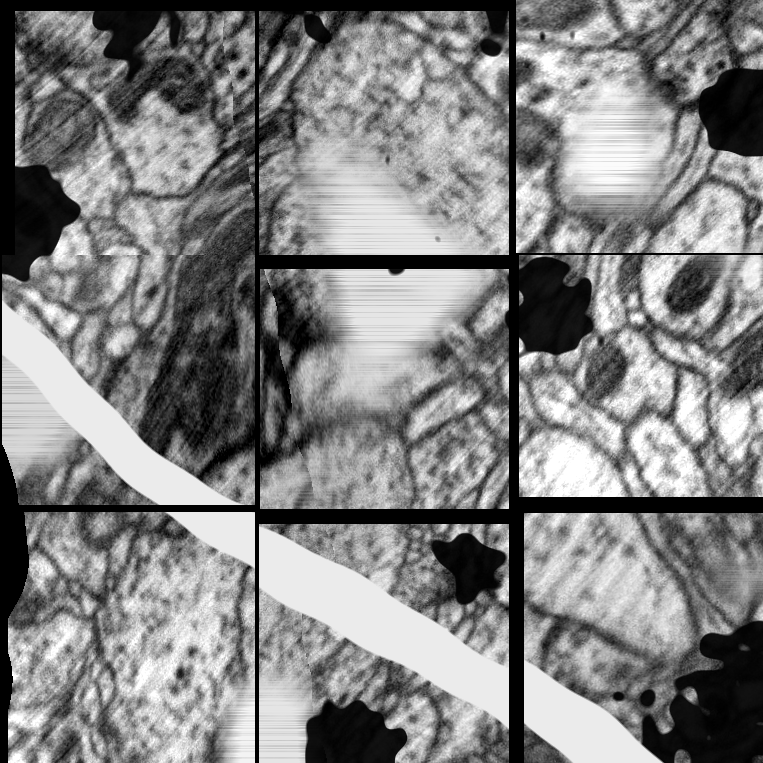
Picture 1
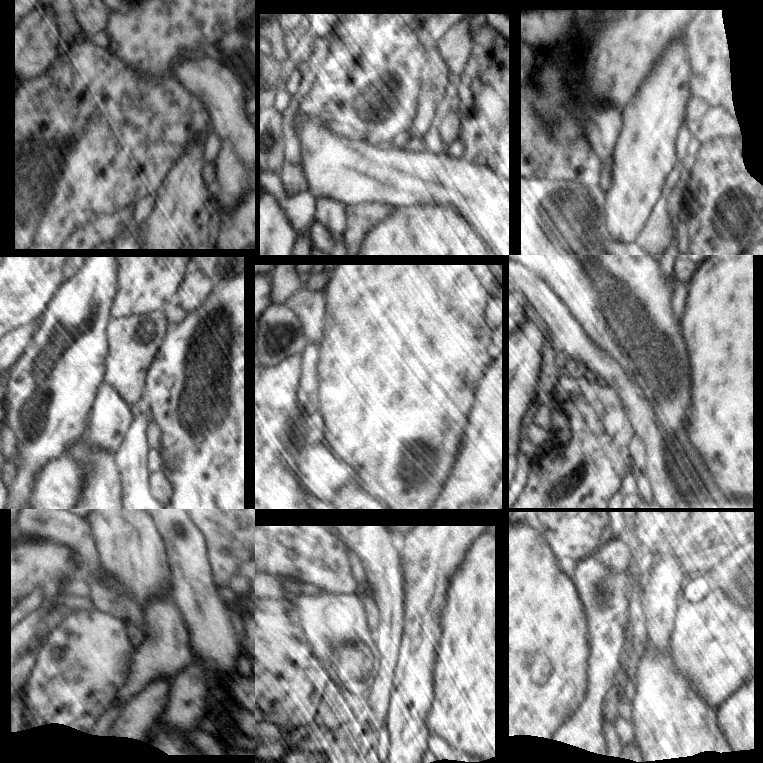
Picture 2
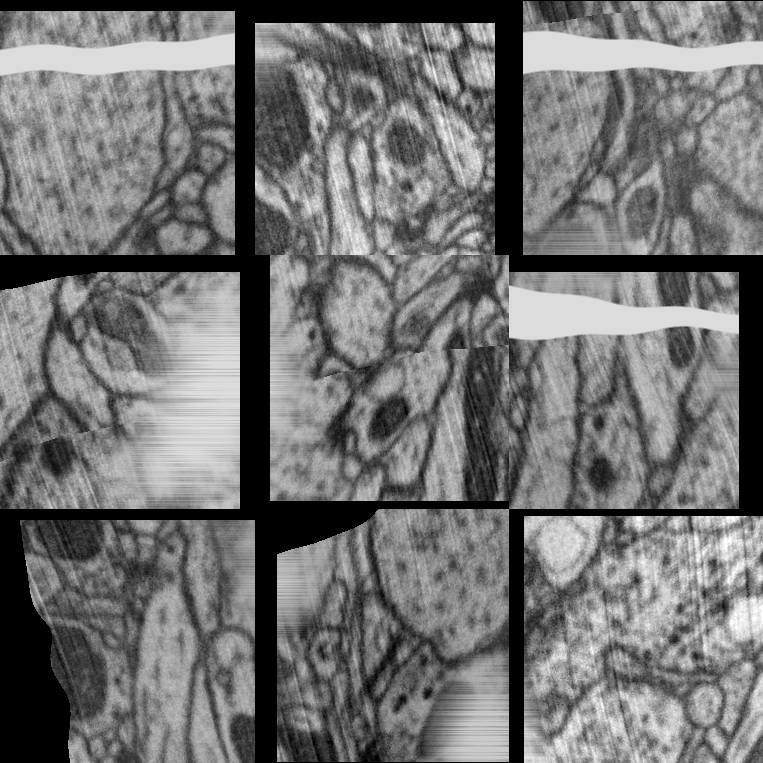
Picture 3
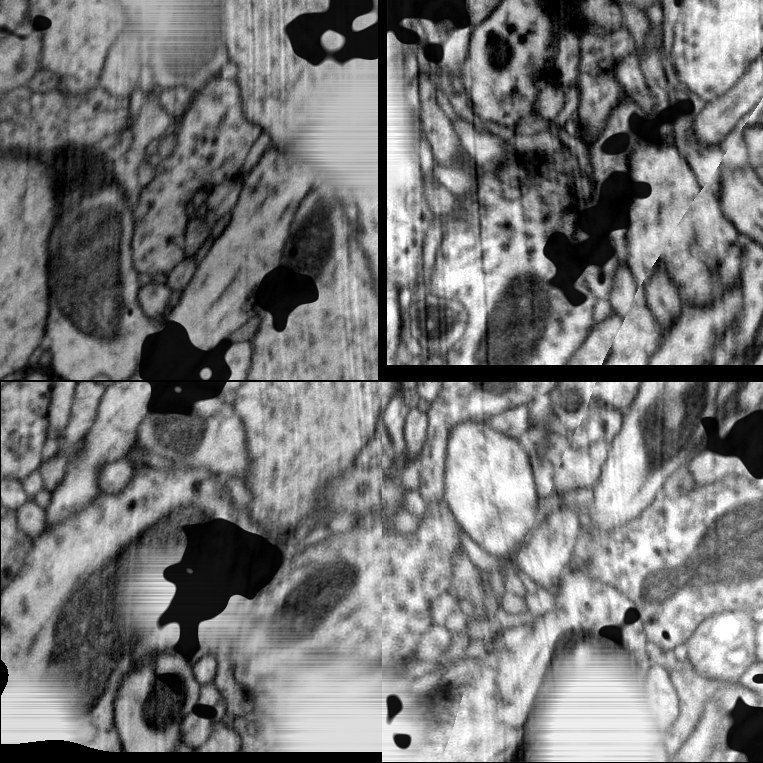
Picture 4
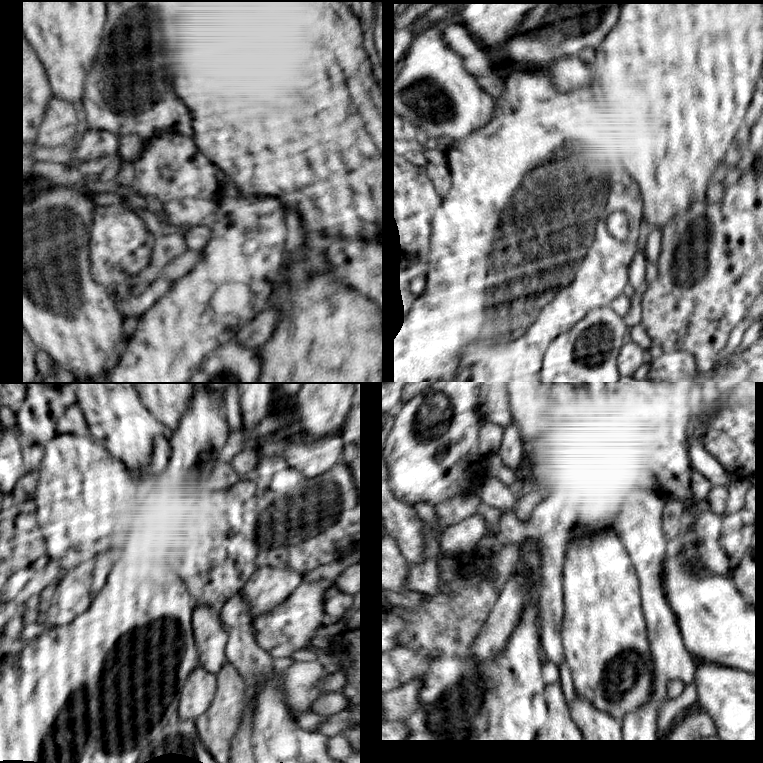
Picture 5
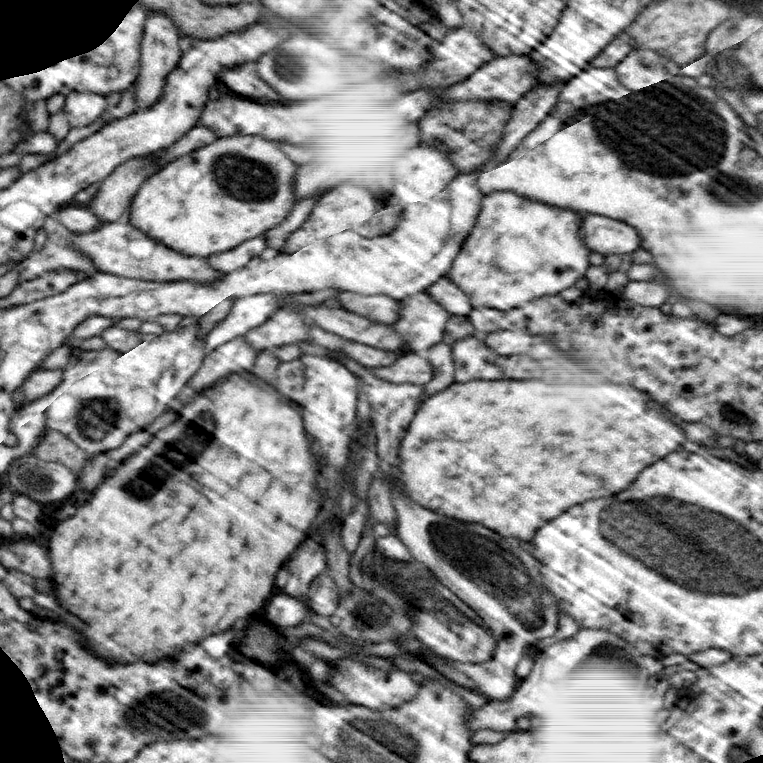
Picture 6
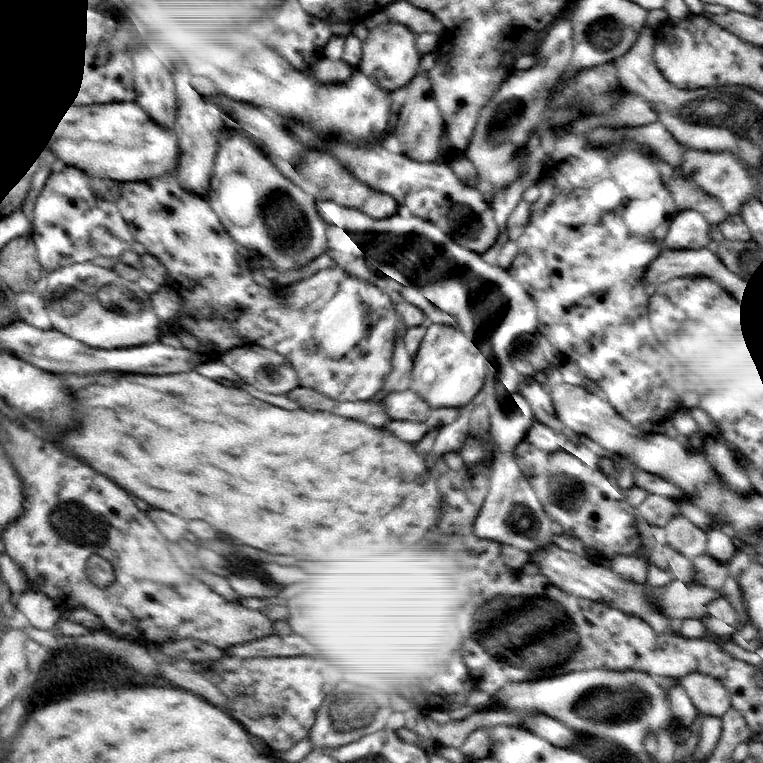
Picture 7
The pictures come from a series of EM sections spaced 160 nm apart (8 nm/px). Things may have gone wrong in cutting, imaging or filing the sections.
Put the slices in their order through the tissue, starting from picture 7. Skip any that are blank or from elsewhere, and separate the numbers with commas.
7, 3, 2, 4, 5, 6, 1

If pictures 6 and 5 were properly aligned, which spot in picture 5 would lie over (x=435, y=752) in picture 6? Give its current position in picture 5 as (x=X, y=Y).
(x=27, y=297)

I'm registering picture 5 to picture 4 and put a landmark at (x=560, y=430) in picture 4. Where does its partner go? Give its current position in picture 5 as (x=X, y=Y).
(x=134, y=406)

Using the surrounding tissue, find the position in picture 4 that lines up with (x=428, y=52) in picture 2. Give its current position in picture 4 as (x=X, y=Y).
(x=256, y=630)

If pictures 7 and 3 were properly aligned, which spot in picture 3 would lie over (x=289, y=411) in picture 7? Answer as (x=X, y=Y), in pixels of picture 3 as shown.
(x=151, y=25)

